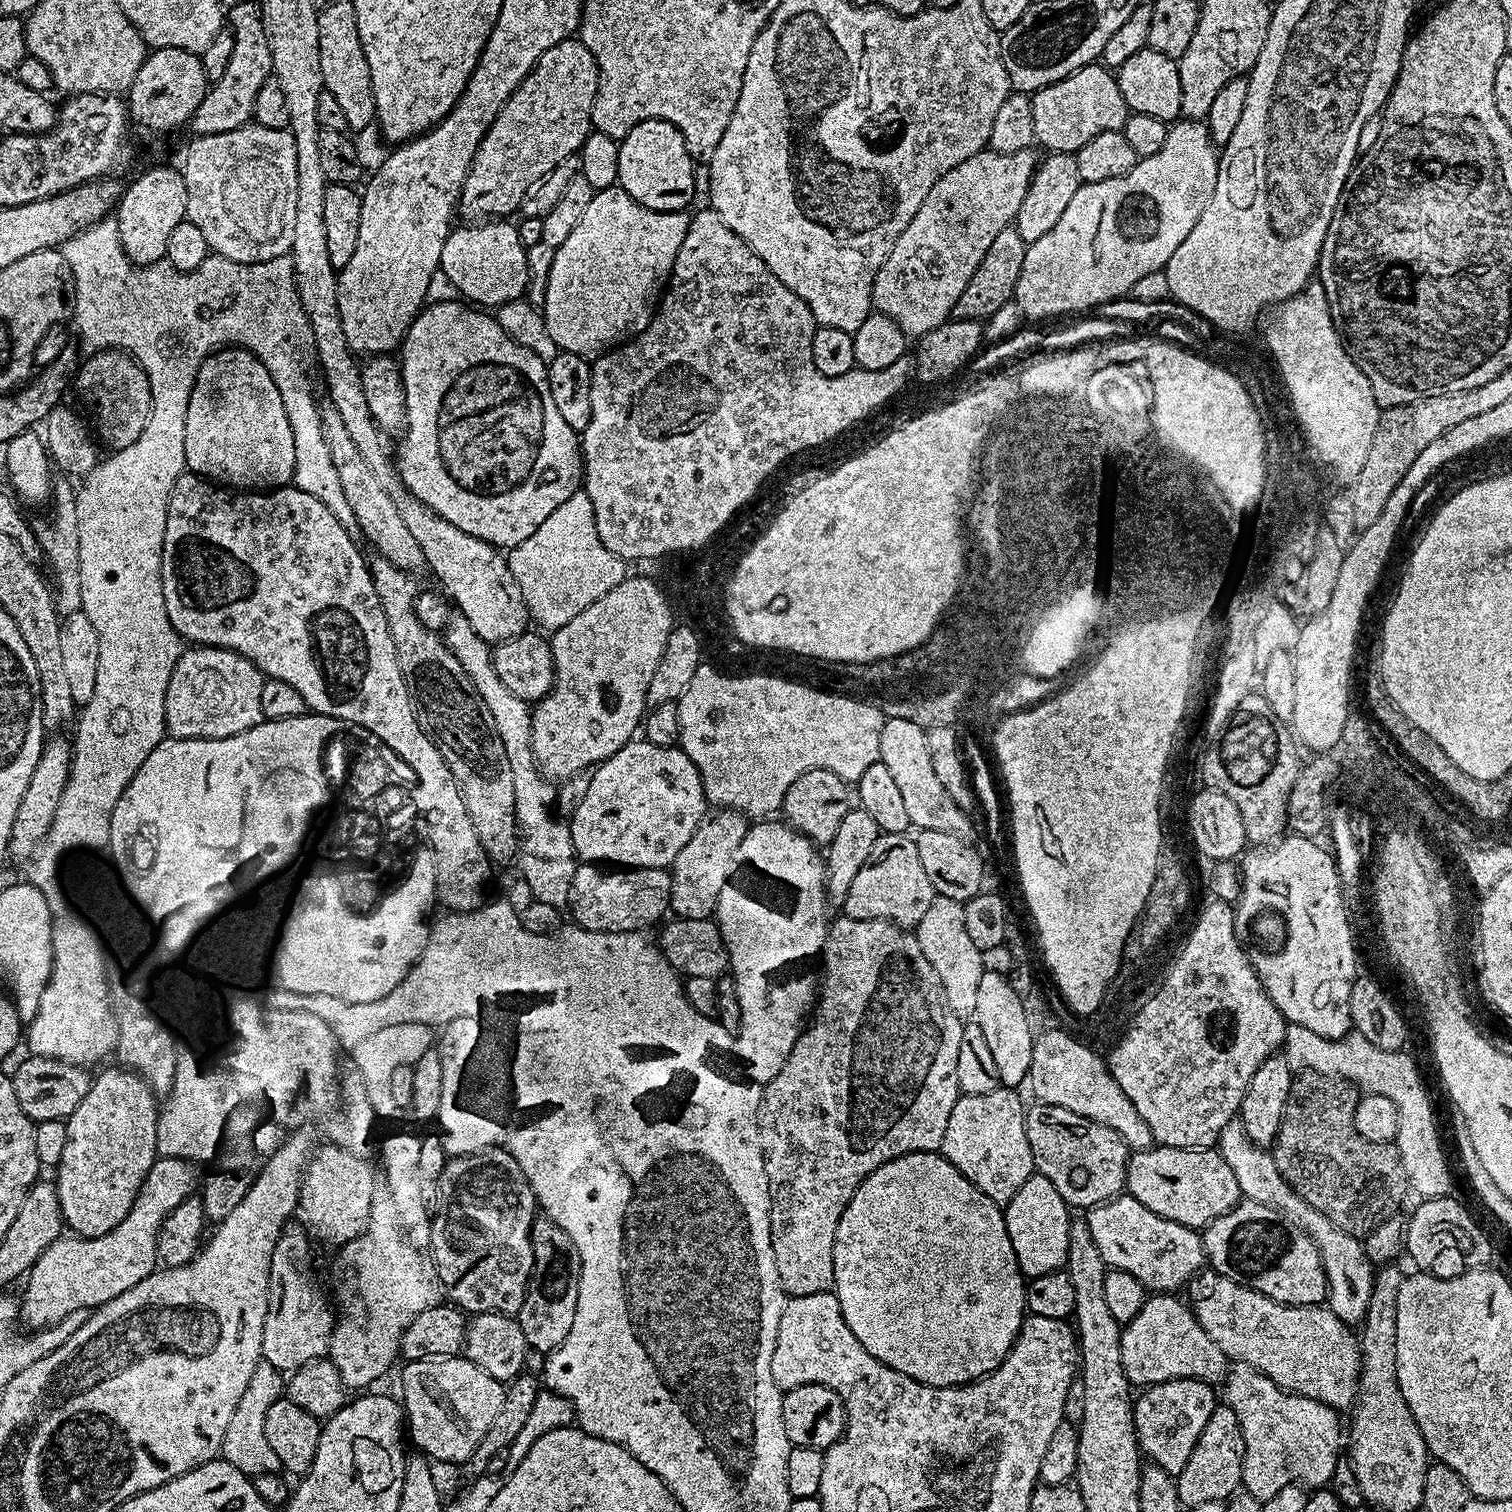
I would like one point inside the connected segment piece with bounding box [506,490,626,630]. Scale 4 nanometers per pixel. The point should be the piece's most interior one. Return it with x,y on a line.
565,567

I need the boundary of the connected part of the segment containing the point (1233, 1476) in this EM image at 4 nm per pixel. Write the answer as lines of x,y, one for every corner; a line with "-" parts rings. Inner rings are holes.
1218,1406
1206,1422
1206,1430
1198,1438
1186,1466
1175,1477
1176,1493
1184,1506
1224,1502
1241,1487
1244,1475
1244,1435
1238,1414
1230,1406

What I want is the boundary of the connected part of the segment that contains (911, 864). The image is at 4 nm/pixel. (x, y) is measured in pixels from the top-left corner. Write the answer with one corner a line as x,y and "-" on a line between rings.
885,832
874,842
866,862
862,862
862,870
858,870
854,882
850,882
842,912
859,920
889,920
900,928
912,930
926,918
926,910
930,910
936,897
918,858
915,839
902,832

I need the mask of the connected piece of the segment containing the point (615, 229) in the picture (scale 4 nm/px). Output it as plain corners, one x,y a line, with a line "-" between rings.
616,186
597,191
594,202
590,202
586,214
582,214
582,222
574,226
570,238
566,238
566,242
556,249
556,257
550,266
542,315
557,349
592,358
646,330
669,283
678,246
682,246
682,238
686,238
689,219
687,211
655,212
643,208

